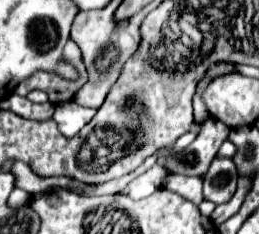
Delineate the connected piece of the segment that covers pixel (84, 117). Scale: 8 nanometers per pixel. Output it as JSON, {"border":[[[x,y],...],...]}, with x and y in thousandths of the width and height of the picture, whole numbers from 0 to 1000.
{"border":[[[274,427],[274,436],[236,436],[212,453],[205,513],[228,530],[228,556],[251,581],[290,581],[367,496],[367,479],[375,470],[320,462]]]}

